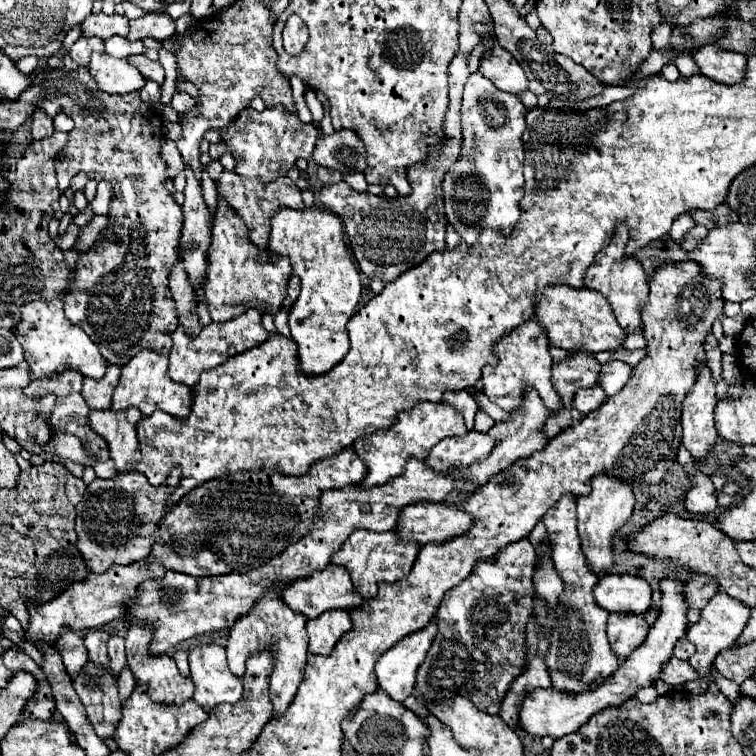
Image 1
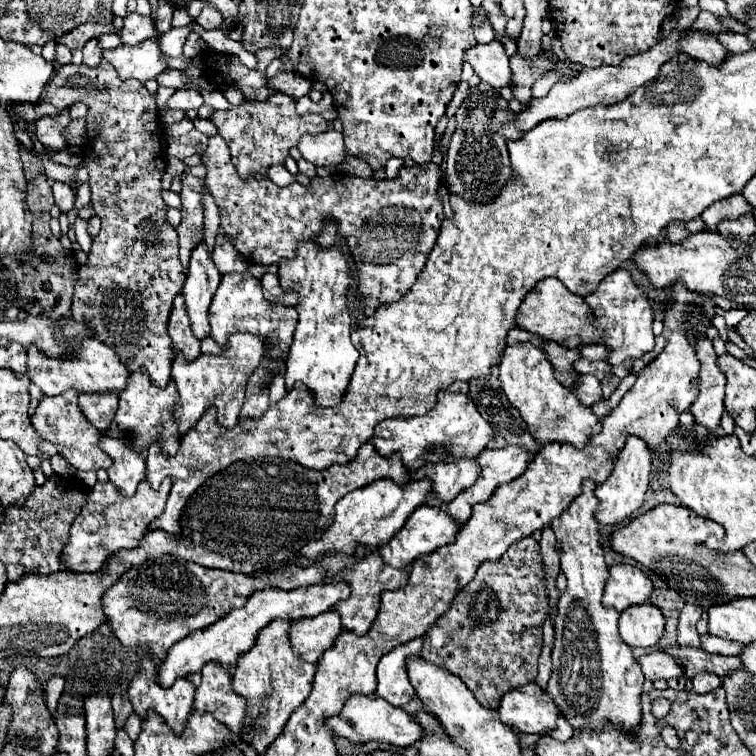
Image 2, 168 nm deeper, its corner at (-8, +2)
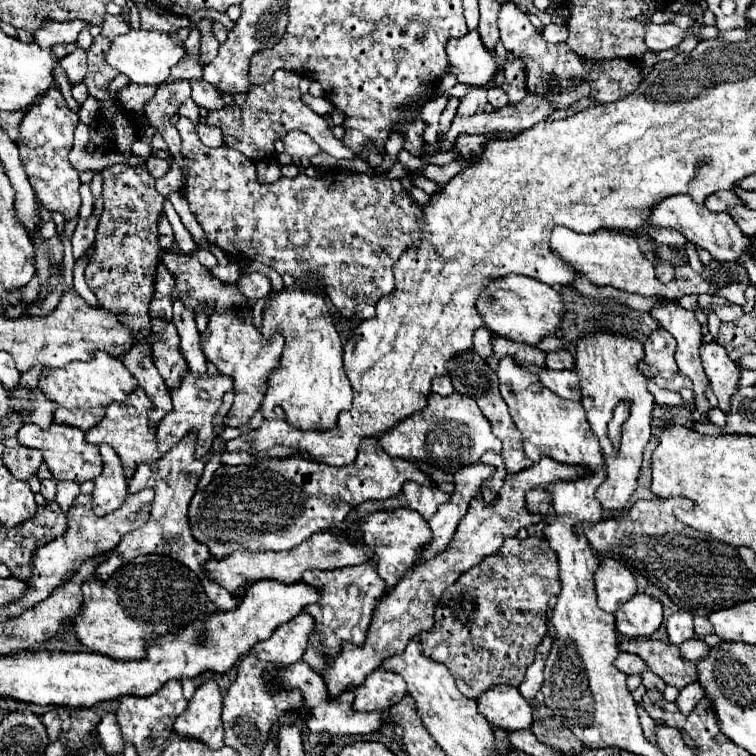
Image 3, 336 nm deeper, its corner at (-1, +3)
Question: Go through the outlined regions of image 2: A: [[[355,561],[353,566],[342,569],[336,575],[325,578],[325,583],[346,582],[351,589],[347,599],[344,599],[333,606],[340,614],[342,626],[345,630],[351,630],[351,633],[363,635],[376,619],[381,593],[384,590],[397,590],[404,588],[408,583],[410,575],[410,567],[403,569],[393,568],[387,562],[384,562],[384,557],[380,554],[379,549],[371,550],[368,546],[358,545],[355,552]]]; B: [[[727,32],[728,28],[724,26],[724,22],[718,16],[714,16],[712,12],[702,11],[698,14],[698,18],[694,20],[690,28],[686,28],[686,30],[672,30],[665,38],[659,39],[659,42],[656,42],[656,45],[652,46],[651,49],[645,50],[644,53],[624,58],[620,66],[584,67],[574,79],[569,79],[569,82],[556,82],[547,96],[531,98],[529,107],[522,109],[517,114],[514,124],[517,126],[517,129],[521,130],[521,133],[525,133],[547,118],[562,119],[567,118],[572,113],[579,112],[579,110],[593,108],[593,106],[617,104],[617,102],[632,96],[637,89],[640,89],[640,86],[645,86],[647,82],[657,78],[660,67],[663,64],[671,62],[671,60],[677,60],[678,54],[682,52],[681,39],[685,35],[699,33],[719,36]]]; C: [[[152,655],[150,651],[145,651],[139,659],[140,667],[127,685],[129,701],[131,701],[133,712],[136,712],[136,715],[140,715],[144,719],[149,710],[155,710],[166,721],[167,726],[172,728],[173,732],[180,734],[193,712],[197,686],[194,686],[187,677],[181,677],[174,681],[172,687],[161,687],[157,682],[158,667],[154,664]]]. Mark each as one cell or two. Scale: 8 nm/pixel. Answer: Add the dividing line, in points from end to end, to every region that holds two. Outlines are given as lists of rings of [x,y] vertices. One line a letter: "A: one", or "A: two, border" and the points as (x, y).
A: one
B: one
C: one

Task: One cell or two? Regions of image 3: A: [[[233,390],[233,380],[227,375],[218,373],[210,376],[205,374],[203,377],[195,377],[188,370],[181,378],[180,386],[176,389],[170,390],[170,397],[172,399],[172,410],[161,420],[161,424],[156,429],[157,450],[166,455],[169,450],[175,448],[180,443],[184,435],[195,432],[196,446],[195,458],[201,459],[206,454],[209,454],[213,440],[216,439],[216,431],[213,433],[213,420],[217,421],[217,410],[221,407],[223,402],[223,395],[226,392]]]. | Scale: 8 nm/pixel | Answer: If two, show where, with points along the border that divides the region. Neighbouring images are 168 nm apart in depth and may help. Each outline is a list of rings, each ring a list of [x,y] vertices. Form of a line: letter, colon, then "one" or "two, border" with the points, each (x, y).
A: one

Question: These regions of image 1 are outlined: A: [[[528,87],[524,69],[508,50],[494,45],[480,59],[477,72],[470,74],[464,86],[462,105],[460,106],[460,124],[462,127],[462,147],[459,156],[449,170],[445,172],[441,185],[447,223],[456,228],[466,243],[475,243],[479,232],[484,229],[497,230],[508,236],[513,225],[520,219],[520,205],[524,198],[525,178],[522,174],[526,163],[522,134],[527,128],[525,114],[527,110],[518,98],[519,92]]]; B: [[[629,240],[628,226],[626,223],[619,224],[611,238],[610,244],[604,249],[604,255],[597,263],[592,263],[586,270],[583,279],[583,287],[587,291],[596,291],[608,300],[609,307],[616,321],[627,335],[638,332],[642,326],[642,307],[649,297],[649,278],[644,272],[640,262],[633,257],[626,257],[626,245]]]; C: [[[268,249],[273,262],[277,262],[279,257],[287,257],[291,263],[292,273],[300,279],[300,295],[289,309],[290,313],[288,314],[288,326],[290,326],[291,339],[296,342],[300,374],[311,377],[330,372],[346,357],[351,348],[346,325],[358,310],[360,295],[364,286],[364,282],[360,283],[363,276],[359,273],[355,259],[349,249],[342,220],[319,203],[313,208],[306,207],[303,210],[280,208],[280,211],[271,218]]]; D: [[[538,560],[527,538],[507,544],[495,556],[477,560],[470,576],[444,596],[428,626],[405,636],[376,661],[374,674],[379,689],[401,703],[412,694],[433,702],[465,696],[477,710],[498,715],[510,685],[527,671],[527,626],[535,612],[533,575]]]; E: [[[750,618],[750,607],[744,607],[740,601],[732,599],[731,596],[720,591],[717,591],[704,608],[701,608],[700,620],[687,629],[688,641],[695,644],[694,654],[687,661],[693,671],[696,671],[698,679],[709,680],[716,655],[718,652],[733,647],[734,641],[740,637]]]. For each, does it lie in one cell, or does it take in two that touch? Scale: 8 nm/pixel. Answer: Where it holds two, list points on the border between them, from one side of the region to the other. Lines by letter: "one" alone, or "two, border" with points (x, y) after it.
A: two, border (478, 71), (502, 91), (517, 95)
B: one
C: one
D: two, border (433, 620), (436, 626), (435, 635), (425, 658), (417, 668), (413, 693)
E: one

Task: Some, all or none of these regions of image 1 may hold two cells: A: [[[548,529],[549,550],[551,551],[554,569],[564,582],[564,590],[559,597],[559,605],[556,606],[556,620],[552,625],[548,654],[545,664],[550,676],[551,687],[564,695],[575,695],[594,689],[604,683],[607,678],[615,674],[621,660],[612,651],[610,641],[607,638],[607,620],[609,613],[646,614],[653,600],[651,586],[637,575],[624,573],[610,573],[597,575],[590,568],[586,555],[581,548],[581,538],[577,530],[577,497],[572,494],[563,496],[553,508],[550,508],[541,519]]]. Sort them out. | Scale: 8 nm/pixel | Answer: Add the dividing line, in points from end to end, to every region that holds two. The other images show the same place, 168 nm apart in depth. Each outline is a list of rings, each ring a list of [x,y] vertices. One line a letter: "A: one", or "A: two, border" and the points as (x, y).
A: two, border (600, 576), (593, 587), (592, 595), (593, 599), (608, 613)

